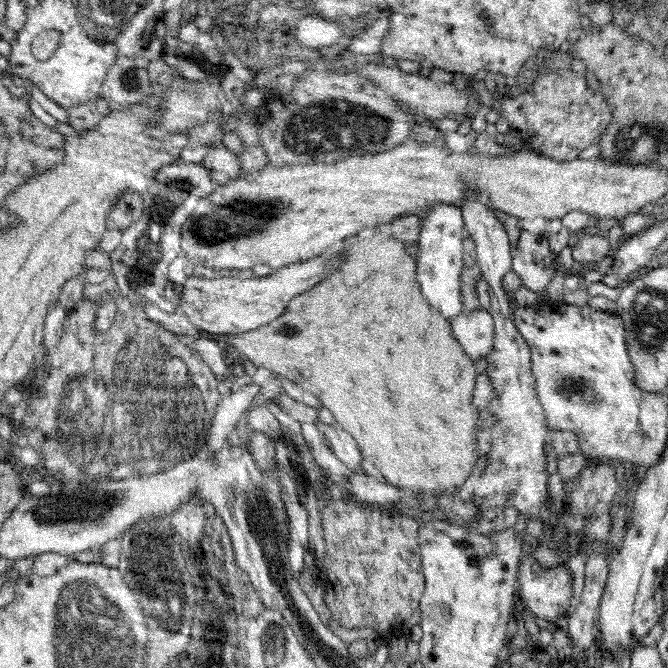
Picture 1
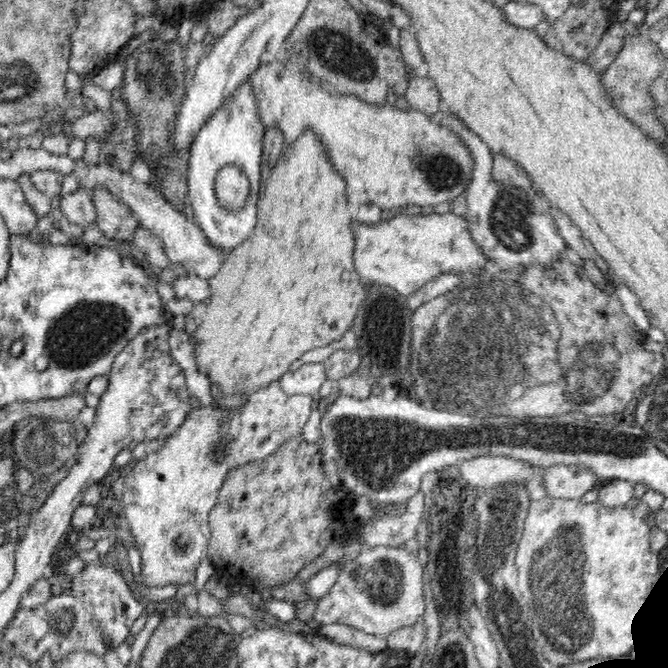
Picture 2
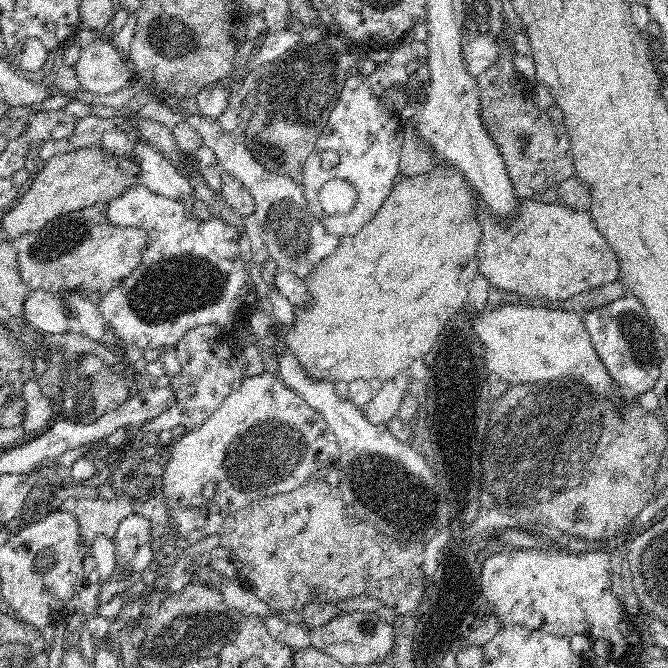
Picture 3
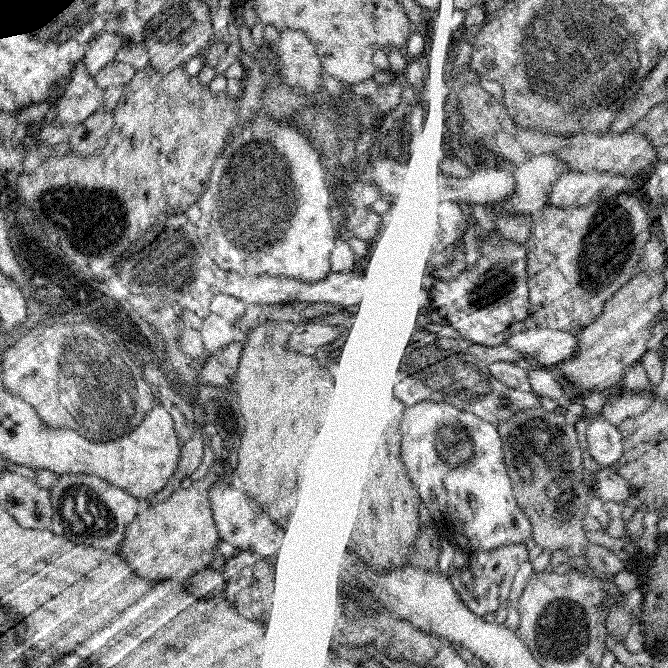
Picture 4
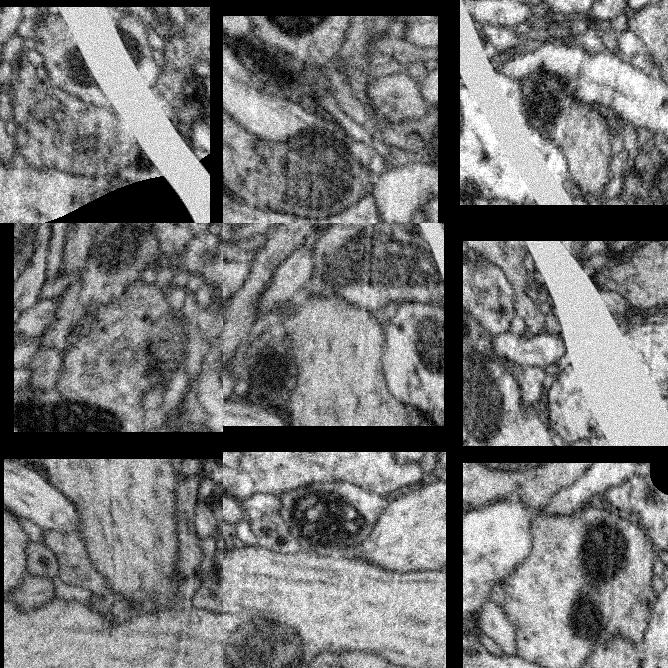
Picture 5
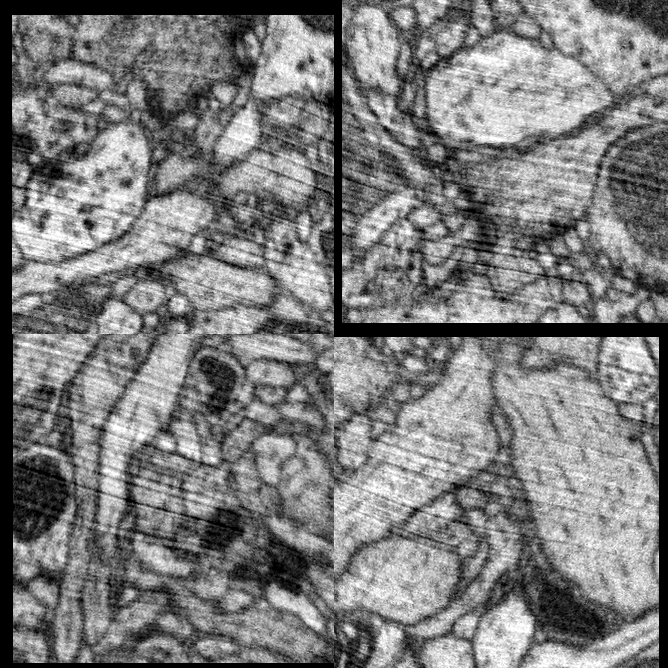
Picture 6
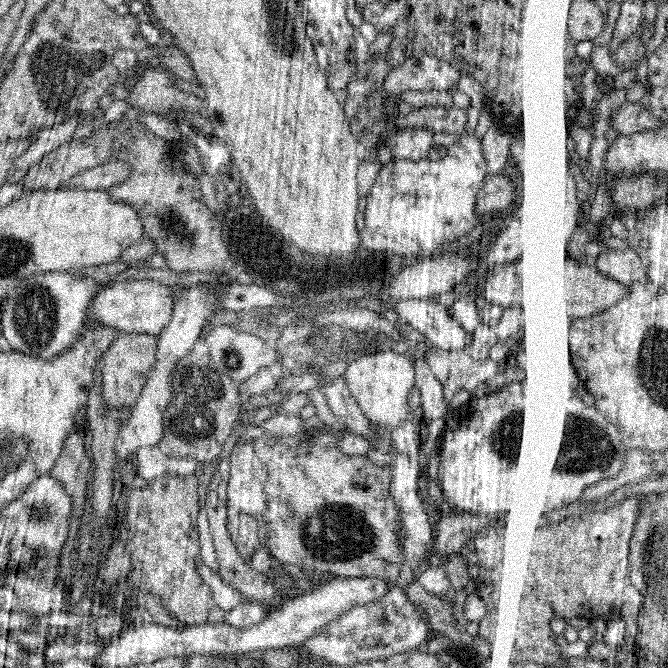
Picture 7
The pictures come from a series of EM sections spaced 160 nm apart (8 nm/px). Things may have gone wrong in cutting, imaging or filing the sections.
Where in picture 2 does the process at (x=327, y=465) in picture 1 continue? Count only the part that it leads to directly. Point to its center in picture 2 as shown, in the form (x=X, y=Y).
(x=169, y=498)

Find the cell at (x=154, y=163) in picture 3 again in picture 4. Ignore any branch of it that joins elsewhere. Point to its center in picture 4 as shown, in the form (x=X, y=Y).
(x=540, y=347)

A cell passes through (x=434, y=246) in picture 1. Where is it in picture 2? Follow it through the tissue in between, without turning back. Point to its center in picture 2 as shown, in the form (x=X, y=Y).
(x=238, y=131)

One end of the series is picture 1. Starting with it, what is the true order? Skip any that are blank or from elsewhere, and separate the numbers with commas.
1, 2, 3, 4, 5, 6, 7

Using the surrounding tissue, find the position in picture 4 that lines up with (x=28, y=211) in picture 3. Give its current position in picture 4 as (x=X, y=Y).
(x=650, y=230)

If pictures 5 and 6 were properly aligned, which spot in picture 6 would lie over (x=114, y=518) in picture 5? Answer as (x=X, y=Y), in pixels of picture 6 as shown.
(x=589, y=516)

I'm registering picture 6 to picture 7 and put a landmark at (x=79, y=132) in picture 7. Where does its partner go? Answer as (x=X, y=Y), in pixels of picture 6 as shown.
(x=364, y=473)

